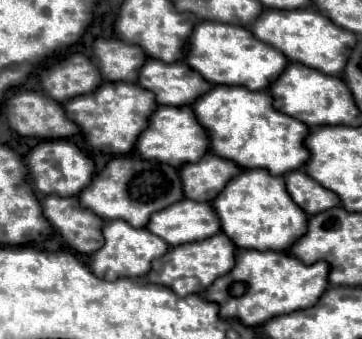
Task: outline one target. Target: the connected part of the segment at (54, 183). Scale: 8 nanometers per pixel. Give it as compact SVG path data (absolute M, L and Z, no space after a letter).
M65 139L39 143L25 157L25 165L29 171L29 183L37 193L43 193L43 195L57 193L61 197L79 195L91 183L91 177L95 171L95 163L91 161L91 157L83 153L73 141L65 141Z

